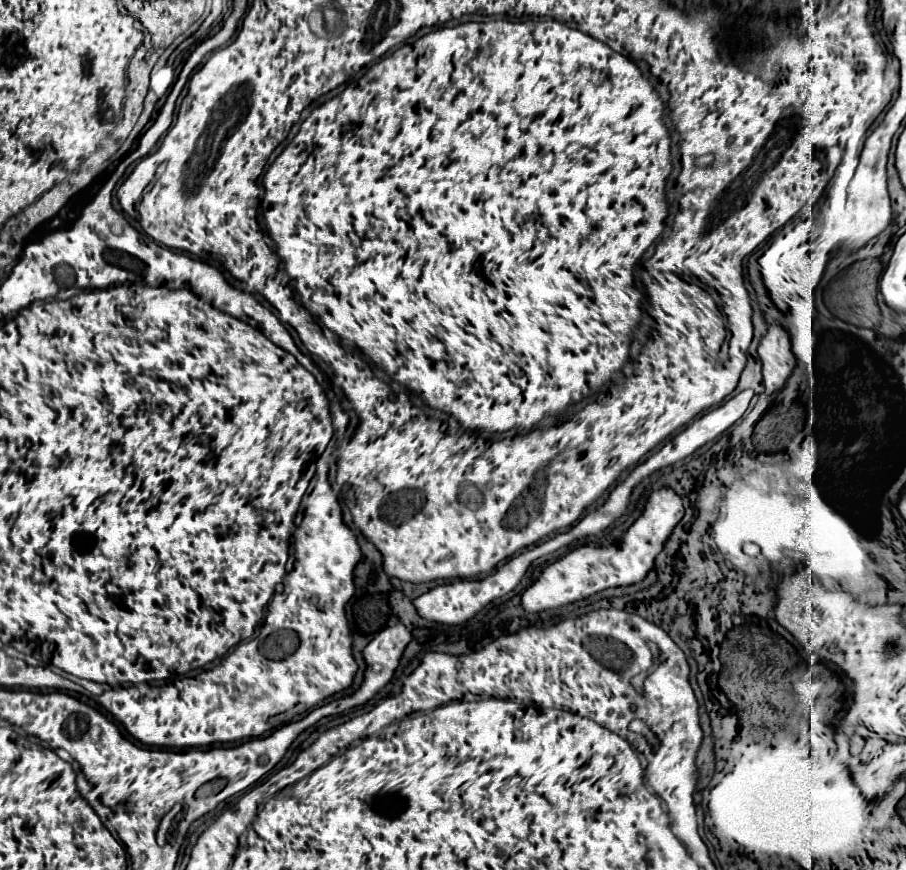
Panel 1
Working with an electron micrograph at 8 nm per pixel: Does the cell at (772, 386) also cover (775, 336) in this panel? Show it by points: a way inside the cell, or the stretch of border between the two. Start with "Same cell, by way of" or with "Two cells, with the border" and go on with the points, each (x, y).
Same cell, by way of (774, 362)

